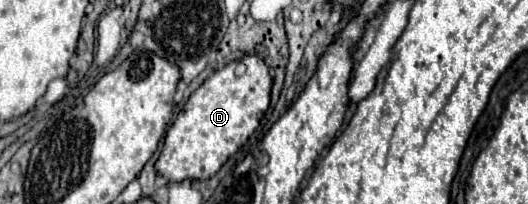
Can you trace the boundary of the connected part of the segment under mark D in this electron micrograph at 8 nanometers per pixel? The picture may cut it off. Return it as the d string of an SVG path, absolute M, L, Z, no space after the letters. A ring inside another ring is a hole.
M256 54L244 56L242 62L246 64L246 72L242 76L234 74L236 62L230 62L216 70L196 92L192 92L186 106L166 132L164 148L156 162L160 176L166 176L170 182L180 182L186 178L206 180L214 176L260 126L260 118L270 106L270 68L264 58Z

